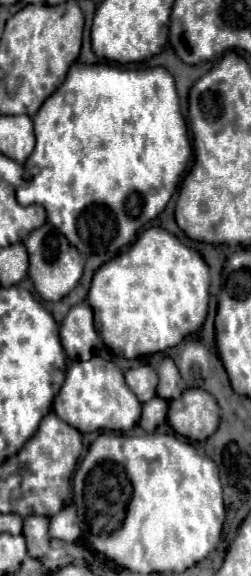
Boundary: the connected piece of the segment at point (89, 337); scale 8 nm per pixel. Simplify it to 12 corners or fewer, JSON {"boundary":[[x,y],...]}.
{"boundary":[[70,308],[60,324],[68,359],[91,359],[98,344],[92,308]]}

